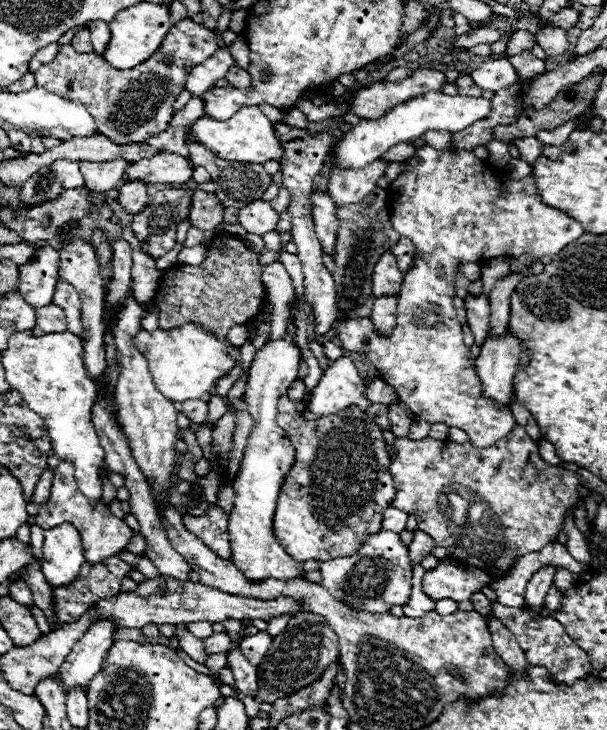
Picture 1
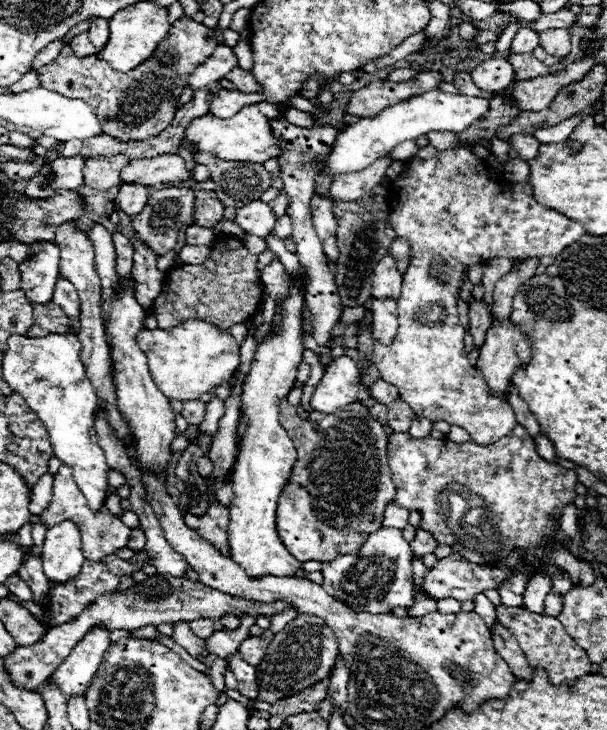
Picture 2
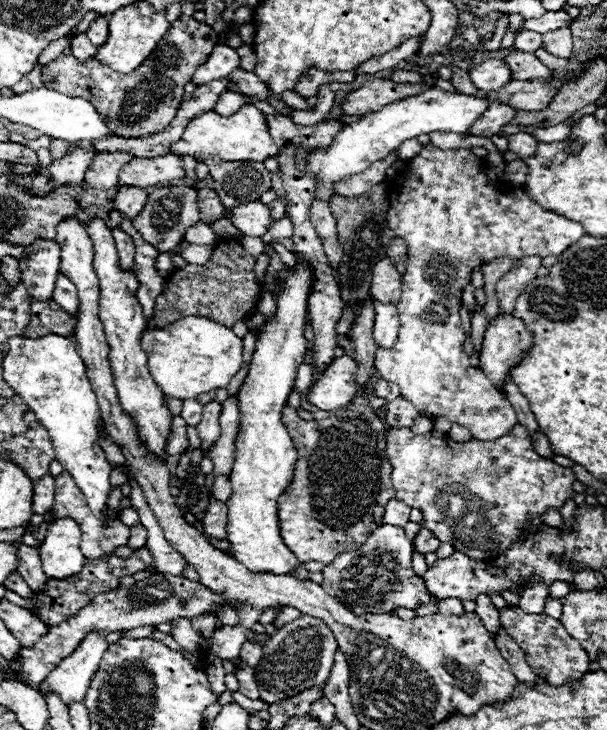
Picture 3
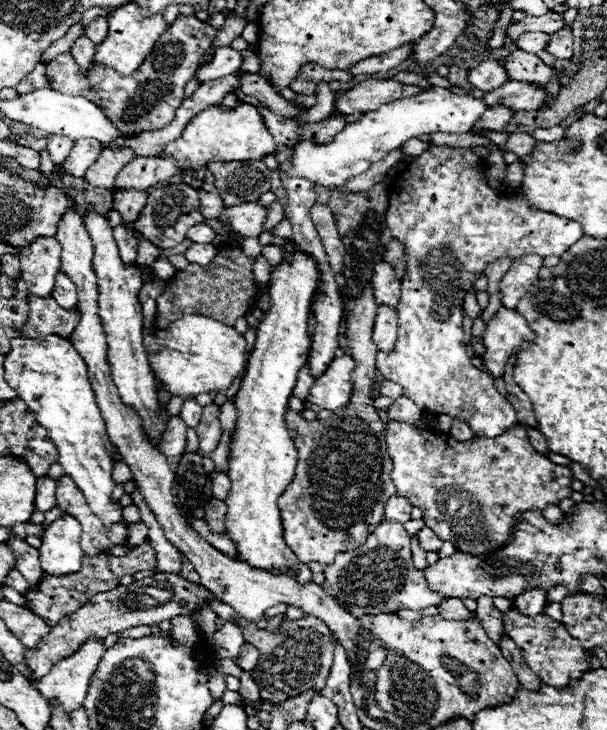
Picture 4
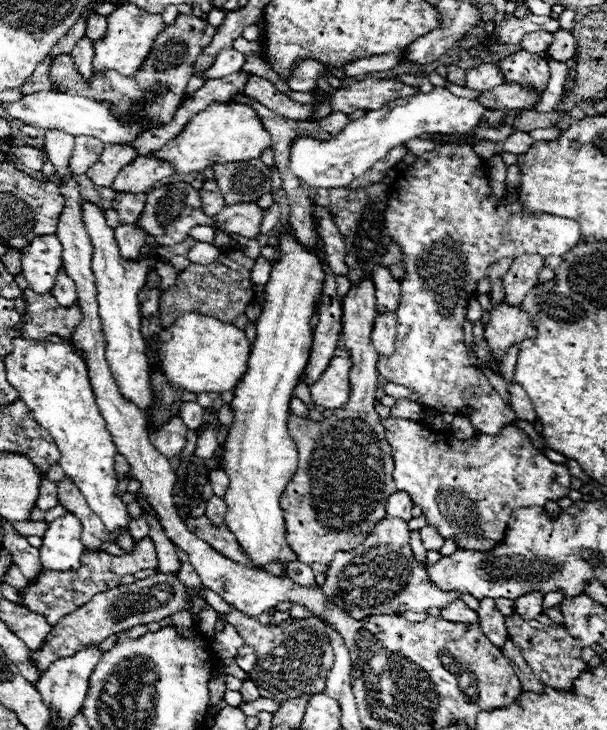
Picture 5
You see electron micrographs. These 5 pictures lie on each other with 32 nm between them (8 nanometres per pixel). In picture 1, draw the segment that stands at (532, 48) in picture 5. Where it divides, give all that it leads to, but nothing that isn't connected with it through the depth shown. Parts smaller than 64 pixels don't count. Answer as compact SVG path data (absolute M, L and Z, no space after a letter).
M518 30L510 36L508 44L506 44L506 52L504 56L510 58L510 56L516 56L516 54L522 54L524 50L530 50L532 46L536 44L536 38L534 34L530 34L528 30Z

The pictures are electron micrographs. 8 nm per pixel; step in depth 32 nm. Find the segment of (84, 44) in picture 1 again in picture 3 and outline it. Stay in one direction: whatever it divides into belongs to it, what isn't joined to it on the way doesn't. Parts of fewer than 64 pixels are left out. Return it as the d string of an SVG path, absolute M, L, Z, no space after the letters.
M78 34L78 36L74 36L70 46L72 46L72 54L74 54L80 62L84 62L86 58L90 58L90 56L96 54L96 46L88 40L86 34Z

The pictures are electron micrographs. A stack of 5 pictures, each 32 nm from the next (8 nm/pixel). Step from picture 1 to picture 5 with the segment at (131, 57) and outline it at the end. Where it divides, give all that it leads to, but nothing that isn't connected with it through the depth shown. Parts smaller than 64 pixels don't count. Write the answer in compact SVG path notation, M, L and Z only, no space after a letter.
M122 4L108 16L106 38L94 42L94 70L116 70L122 76L132 76L146 60L156 36L166 28L160 14L148 14L132 4Z

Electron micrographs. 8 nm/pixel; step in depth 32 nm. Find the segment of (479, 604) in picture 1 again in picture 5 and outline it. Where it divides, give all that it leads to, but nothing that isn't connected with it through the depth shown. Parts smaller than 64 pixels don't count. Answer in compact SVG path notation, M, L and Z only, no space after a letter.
M480 598L480 606L478 606L478 618L480 618L480 626L482 632L486 634L486 638L502 648L502 644L508 640L508 632L506 632L506 624L504 624L504 616L498 612L496 604L492 598Z

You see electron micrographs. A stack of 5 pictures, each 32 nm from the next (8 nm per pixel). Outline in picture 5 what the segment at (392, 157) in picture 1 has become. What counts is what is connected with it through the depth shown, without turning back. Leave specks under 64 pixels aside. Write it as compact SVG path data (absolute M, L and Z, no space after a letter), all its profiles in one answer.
M412 138L412 140L406 142L406 150L408 150L408 154L414 154L414 156L420 156L420 154L424 154L424 152L430 152L430 150L434 150L436 146L440 146L440 144L434 142L432 138L430 138L430 140Z

